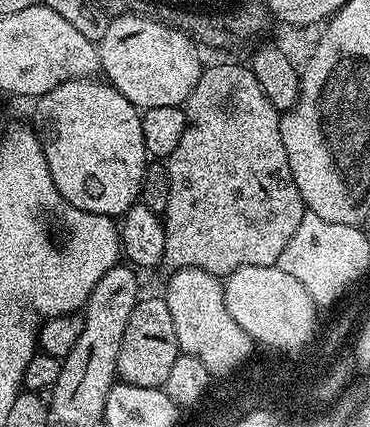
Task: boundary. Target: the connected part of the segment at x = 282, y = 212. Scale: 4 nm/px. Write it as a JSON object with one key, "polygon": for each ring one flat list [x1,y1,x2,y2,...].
{"polygon":[[217,63,214,67,206,66,201,72,199,81,195,85,195,89,190,93,188,99,184,104,185,116,187,117,187,125,183,129,183,137,179,140,179,145,175,145,175,153,171,153,167,160,167,168,169,171,170,179,170,196,167,200,167,207,163,214,163,222,165,225,165,257,163,260,164,266,169,266,169,269,180,269,182,267,194,267,195,269,203,269,207,273,218,277,224,277,230,275,235,269,240,267,246,267,247,265,265,265,270,261,279,261,279,253,283,253,284,246,287,245,287,241,291,241,291,233,295,233,295,229,299,227,299,221,304,217,307,210,307,204,302,201,299,189,295,185,293,180,293,174,289,168,289,162,287,161,287,149,283,149,283,137,281,136,281,115,277,108,271,105,271,101,267,101,267,93,263,93,263,89,259,85,259,81,255,81,252,70,248,66,240,67,237,63]]}

